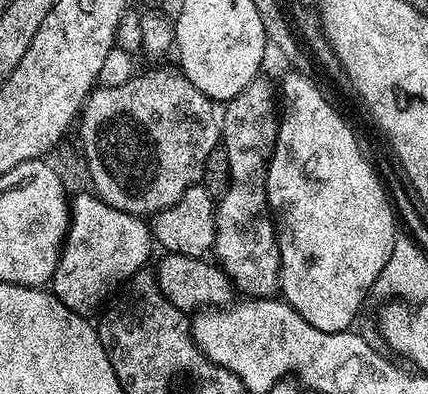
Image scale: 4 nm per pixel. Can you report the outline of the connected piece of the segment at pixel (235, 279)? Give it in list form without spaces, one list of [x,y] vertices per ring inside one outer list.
[[[260,74],[253,82],[249,82],[249,86],[245,86],[245,90],[241,90],[241,94],[237,94],[231,100],[226,101],[224,112],[221,112],[221,144],[225,149],[227,147],[227,164],[231,167],[231,185],[223,192],[223,197],[218,197],[215,205],[215,246],[213,249],[214,259],[220,268],[223,269],[225,275],[230,278],[232,285],[236,289],[239,288],[247,298],[271,298],[279,292],[279,243],[275,237],[275,221],[271,214],[271,209],[267,206],[267,162],[271,159],[273,150],[275,149],[275,139],[277,138],[277,130],[279,129],[279,118],[281,115],[280,105],[277,103],[277,88],[266,80],[266,75]]]

